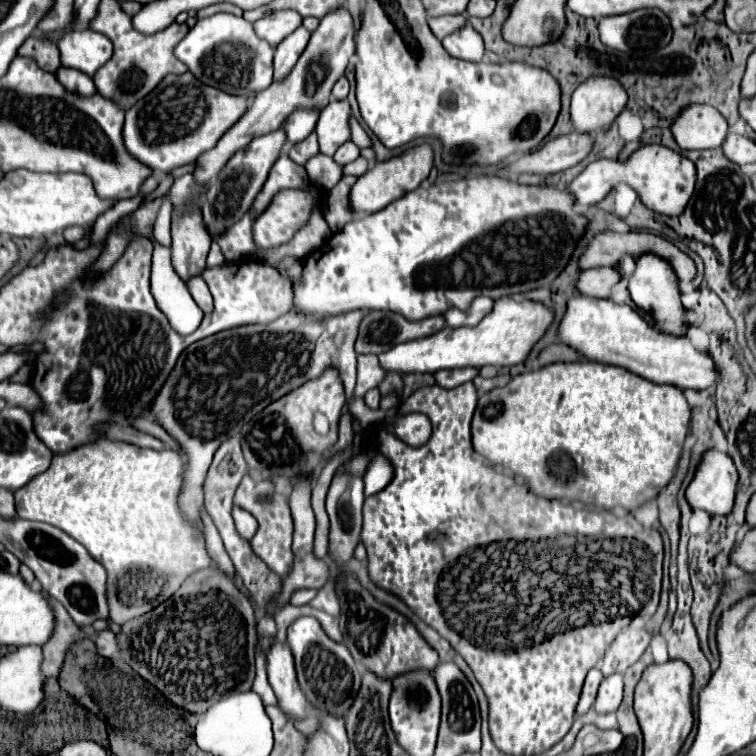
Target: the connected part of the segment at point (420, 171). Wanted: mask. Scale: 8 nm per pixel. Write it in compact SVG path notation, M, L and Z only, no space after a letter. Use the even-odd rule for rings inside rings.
M428 145L408 149L400 157L394 157L394 159L384 161L384 163L376 163L374 169L366 171L354 183L354 187L350 191L350 199L348 199L350 211L354 215L364 215L364 213L376 213L376 211L384 209L394 199L418 189L420 183L430 175L430 169L432 169L432 149Z

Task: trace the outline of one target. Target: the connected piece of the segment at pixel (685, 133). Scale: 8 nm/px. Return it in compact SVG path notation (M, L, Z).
M690 105L672 125L672 133L684 151L716 149L726 141L728 123L710 105Z

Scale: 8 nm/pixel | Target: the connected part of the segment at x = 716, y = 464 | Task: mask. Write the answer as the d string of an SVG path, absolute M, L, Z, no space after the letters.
M716 449L704 453L692 483L686 489L686 499L692 509L702 509L710 515L728 515L734 505L738 473L734 461Z

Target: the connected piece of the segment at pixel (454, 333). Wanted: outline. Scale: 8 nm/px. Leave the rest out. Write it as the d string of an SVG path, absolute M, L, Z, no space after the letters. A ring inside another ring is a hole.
M504 297L494 303L494 309L476 327L458 327L458 329L444 327L442 331L430 337L400 343L390 351L380 353L378 361L386 373L400 373L400 375L436 373L440 369L458 369L458 367L480 369L484 365L508 367L526 359L532 345L550 327L552 319L554 319L554 313L542 303L528 301L528 299L516 301L512 297Z

